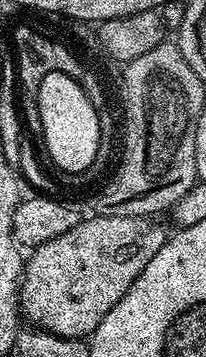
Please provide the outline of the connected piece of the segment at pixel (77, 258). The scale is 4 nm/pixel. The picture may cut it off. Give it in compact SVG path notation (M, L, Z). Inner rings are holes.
M99 213L93 214L93 216L93 219L81 218L80 222L74 225L74 229L46 241L27 256L24 264L24 278L20 280L20 313L27 322L28 319L32 322L29 324L33 328L49 331L51 335L67 339L87 340L94 333L94 329L98 329L98 325L102 325L102 317L106 317L106 313L110 313L110 309L114 309L114 305L118 305L118 301L122 301L126 289L130 289L130 285L134 285L138 273L142 273L142 269L146 269L146 265L150 265L154 253L158 253L158 249L162 249L162 245L168 240L169 232L164 231L163 225L156 223L160 221L152 217L110 217Z

